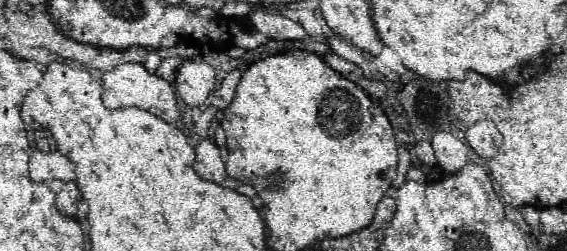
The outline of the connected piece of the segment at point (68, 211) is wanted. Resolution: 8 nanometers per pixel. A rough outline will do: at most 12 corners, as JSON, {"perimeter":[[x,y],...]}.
{"perimeter":[[68,182],[58,194],[56,208],[74,216],[80,190]]}

